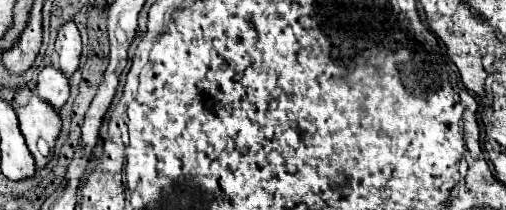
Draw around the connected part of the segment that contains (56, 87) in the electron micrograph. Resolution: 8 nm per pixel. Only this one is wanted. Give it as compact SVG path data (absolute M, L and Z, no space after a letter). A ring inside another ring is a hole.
M47 65L37 77L37 93L43 101L47 101L55 111L61 111L69 97L69 81L63 77L59 69Z

